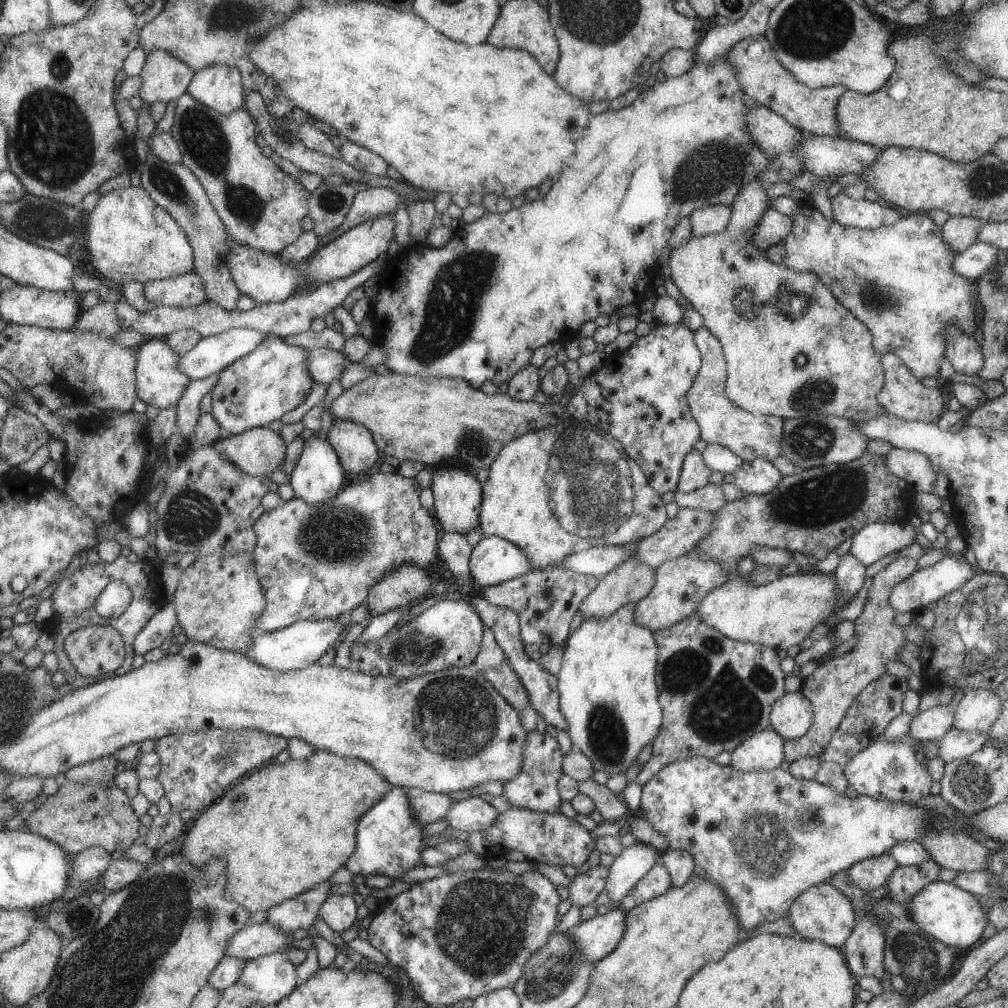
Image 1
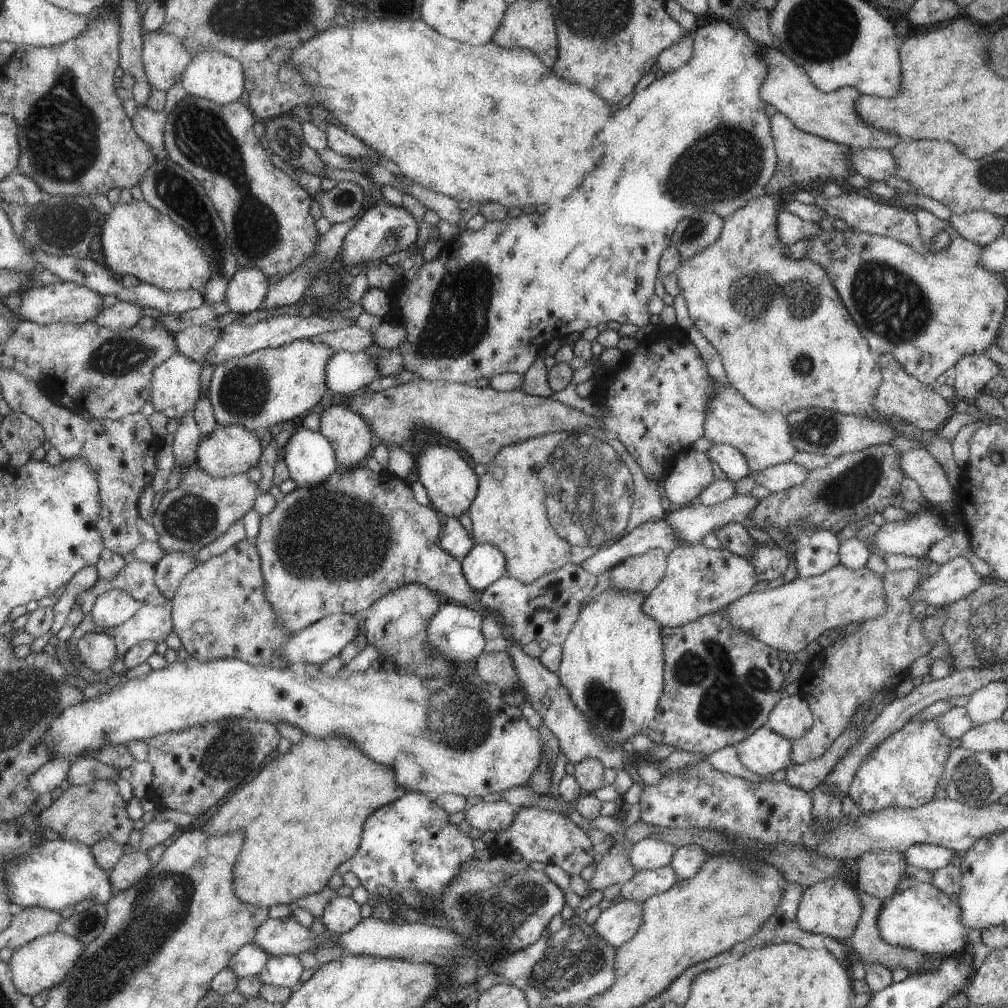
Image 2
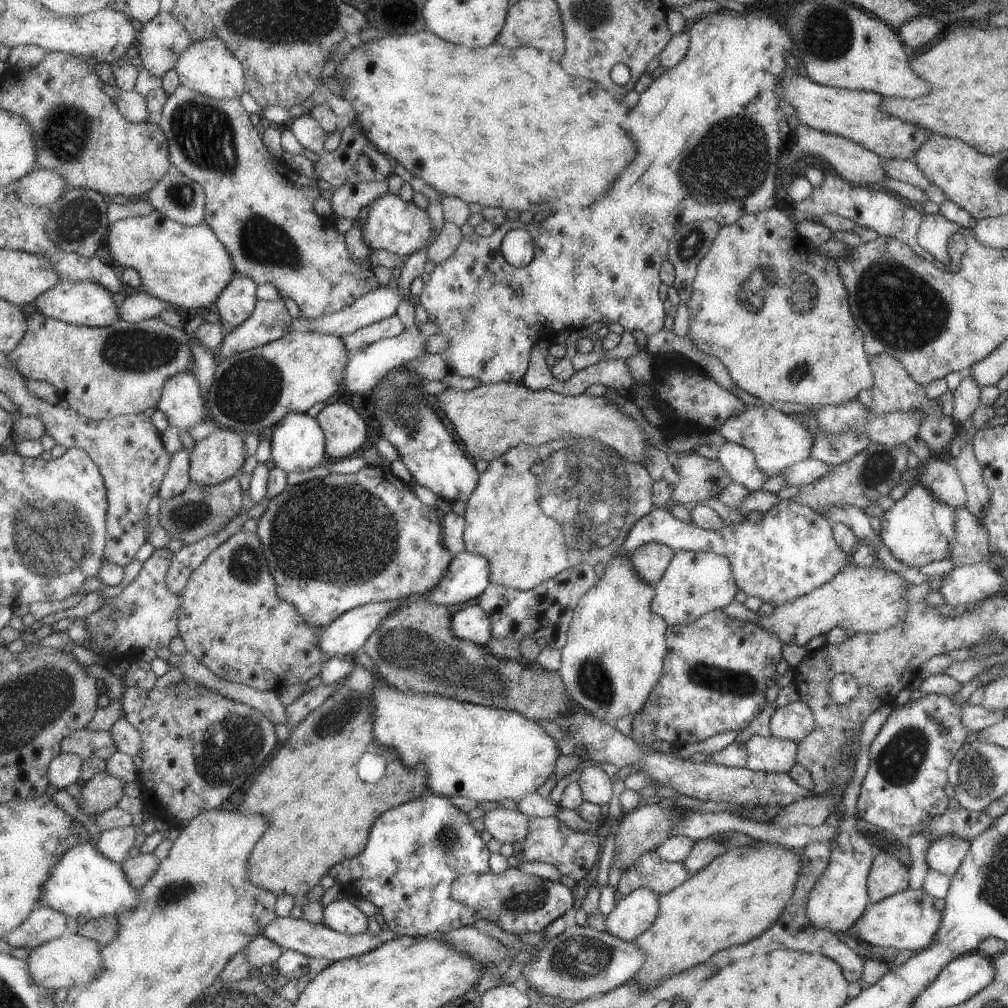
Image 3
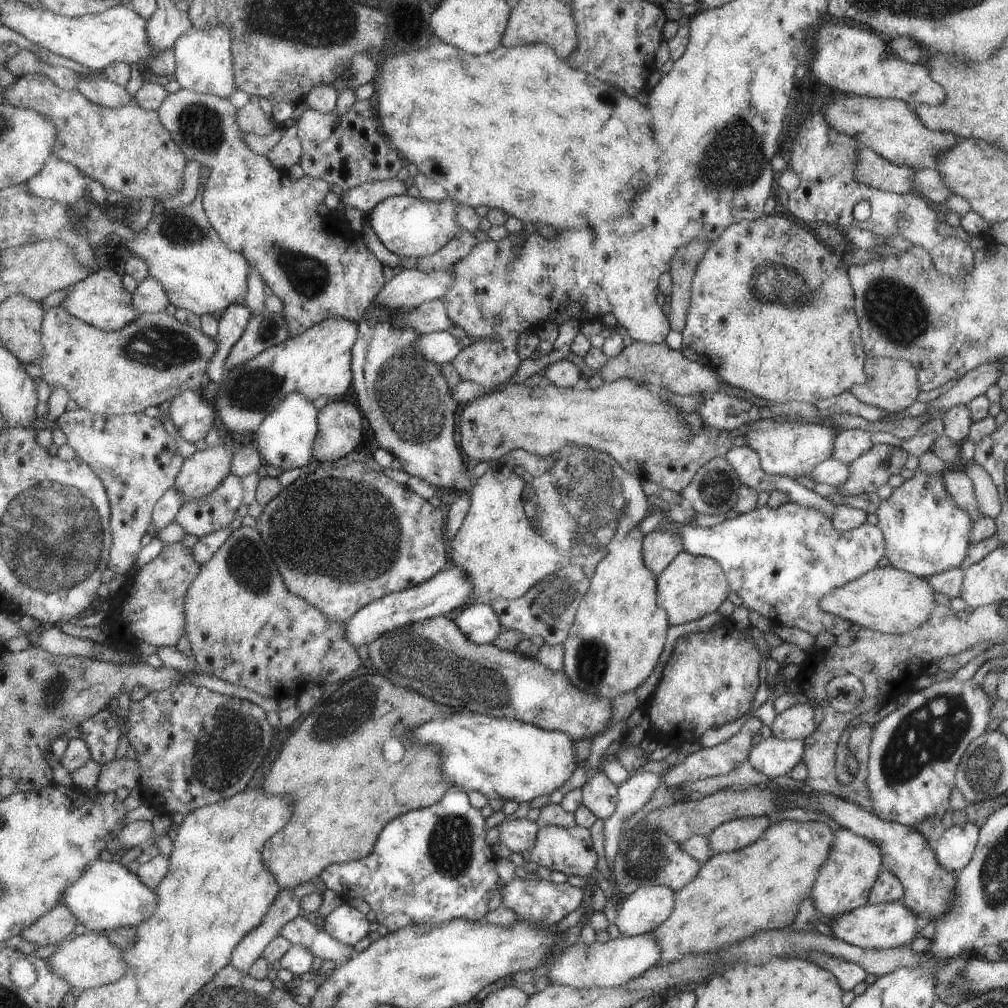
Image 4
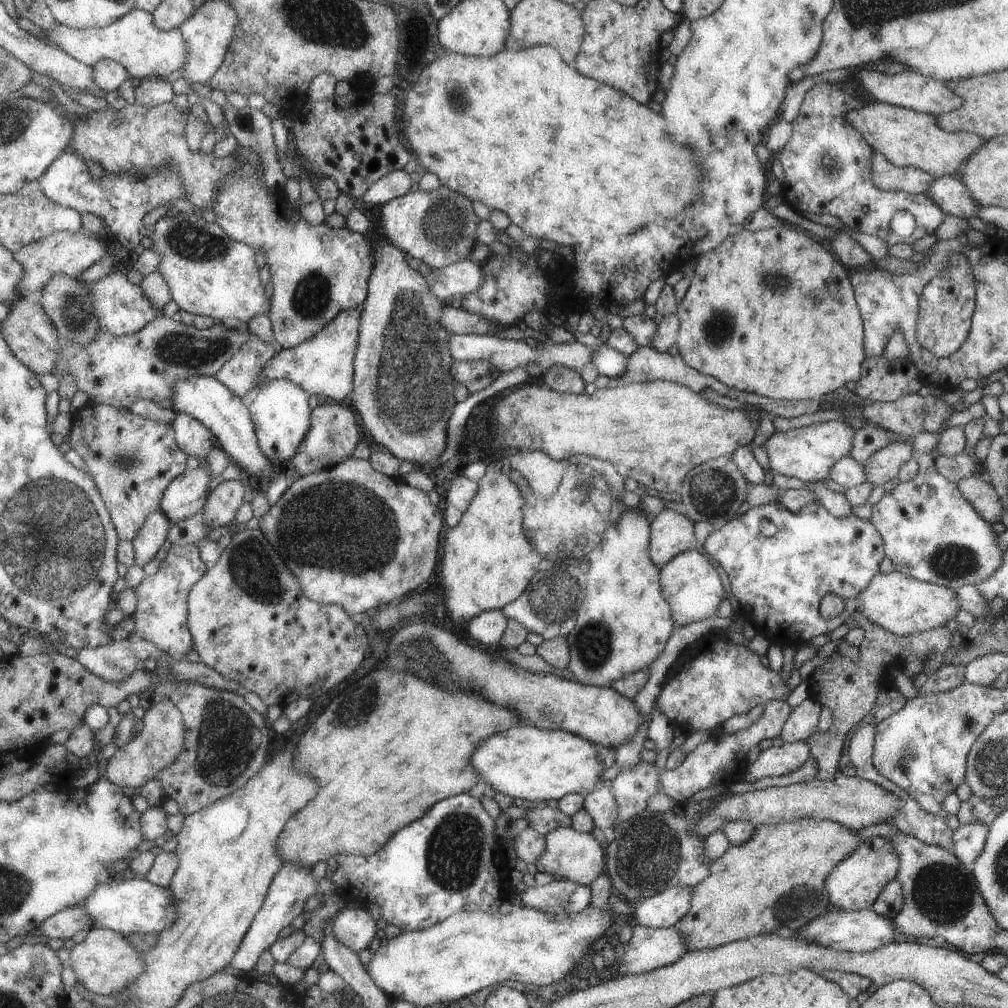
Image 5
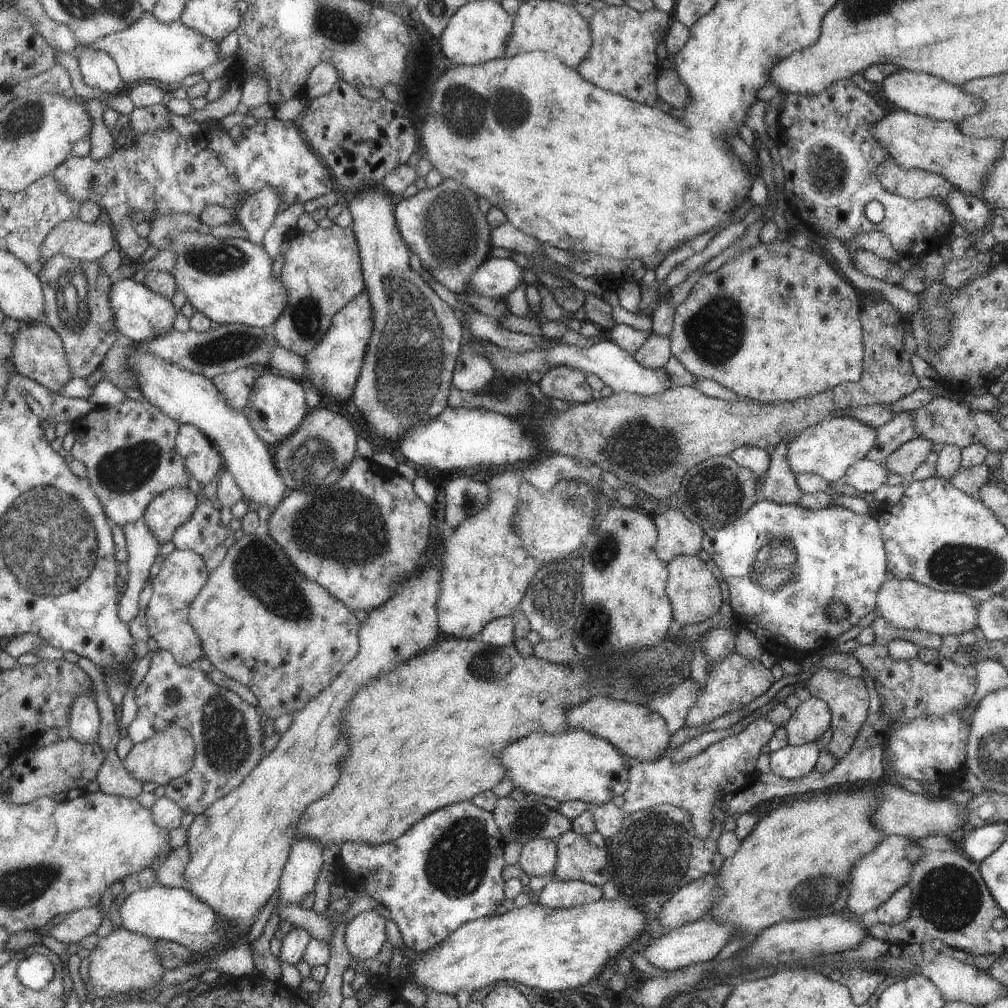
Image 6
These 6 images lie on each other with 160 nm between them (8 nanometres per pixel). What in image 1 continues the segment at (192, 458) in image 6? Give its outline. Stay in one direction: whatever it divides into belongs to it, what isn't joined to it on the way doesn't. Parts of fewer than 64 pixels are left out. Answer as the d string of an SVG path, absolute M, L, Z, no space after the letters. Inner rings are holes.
M151 338L139 346L139 362L136 368L139 399L159 409L177 405L193 379L180 367L182 356L171 348L165 338Z

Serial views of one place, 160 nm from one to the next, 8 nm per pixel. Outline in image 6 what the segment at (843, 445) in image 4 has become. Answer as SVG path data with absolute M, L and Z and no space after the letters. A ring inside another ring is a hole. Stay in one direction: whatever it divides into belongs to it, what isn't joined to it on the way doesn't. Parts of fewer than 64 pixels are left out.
M907 411L893 414L891 420L875 427L875 430L878 432L877 441L865 459L877 463L885 460L901 444L917 437L913 430L913 414Z

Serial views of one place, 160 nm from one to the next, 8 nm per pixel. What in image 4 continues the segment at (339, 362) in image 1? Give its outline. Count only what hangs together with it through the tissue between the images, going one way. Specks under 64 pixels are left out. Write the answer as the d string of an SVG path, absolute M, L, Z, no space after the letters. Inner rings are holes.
M435 331L418 336L414 348L428 361L442 365L449 363L461 352L459 339L447 331Z

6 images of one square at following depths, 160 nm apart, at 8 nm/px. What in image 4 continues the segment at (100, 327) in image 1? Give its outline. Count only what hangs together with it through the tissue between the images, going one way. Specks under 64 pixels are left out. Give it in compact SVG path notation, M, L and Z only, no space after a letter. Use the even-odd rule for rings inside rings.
M151 275L138 283L133 293L133 302L140 315L163 312L171 303L163 283Z

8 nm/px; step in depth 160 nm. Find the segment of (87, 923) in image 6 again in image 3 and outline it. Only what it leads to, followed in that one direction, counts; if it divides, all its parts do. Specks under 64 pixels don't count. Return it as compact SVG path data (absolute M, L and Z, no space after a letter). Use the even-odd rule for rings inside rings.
M42 905L23 924L5 936L4 940L13 948L32 950L67 934L67 922L69 918L65 913Z

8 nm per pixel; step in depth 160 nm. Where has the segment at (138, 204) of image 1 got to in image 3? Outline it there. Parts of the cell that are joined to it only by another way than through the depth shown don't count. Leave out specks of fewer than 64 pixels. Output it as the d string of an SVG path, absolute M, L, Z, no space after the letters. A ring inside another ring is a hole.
M155 210L146 216L132 216L115 221L109 227L106 243L115 262L124 269L132 268L142 274L144 290L175 307L184 308L189 313L214 307L221 293L238 274L230 251L206 220L204 223L189 226Z

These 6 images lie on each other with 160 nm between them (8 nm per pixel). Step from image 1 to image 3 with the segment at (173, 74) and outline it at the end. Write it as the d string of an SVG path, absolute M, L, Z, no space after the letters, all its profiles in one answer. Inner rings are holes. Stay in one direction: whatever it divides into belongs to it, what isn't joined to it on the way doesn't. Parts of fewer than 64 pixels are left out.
M161 11L151 22L140 25L139 58L149 74L163 78L175 69L194 40L187 27L171 12Z

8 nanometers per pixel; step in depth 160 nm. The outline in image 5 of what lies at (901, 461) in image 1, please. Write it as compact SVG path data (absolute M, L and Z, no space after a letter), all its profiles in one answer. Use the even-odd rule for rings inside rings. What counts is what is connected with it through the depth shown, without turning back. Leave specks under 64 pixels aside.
M978 474L961 478L956 486L959 494L971 504L971 507L986 522L995 523L999 521L1004 510L993 486L980 480Z

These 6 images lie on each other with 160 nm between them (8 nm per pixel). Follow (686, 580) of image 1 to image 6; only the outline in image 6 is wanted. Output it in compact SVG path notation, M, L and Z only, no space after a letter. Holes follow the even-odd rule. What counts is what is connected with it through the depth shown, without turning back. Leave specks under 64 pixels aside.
M679 555L667 563L667 566L669 577L665 592L673 608L674 625L679 627L685 624L697 624L710 617L716 619L715 612L719 610L719 604L721 604L721 592L719 592L721 584L717 584L709 568L699 560L699 555Z

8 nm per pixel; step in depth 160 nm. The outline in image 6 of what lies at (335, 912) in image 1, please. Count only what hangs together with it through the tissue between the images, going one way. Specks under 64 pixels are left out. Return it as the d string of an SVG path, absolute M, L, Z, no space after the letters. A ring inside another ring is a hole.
M375 910L358 913L346 922L343 942L351 965L375 957L385 942L385 920Z

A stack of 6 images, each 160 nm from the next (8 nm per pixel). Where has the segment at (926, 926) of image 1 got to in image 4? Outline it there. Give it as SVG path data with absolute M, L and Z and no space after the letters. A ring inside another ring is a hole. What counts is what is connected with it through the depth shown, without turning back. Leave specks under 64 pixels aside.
M901 901L873 904L867 902L850 910L849 913L825 922L823 929L836 939L862 949L889 949L909 945L915 936L918 936L917 932L921 925L920 919L911 910L906 909Z

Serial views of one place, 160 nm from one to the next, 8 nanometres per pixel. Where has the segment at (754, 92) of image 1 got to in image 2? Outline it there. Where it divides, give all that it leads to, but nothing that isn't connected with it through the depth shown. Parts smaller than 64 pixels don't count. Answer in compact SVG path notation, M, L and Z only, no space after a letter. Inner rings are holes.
M759 47L762 61L769 68L758 94L763 102L771 104L777 112L784 114L795 127L806 133L856 149L887 149L890 151L901 139L895 133L877 130L863 122L856 111L859 92L855 87L839 87L823 92L810 81L802 66L797 66L781 50Z

